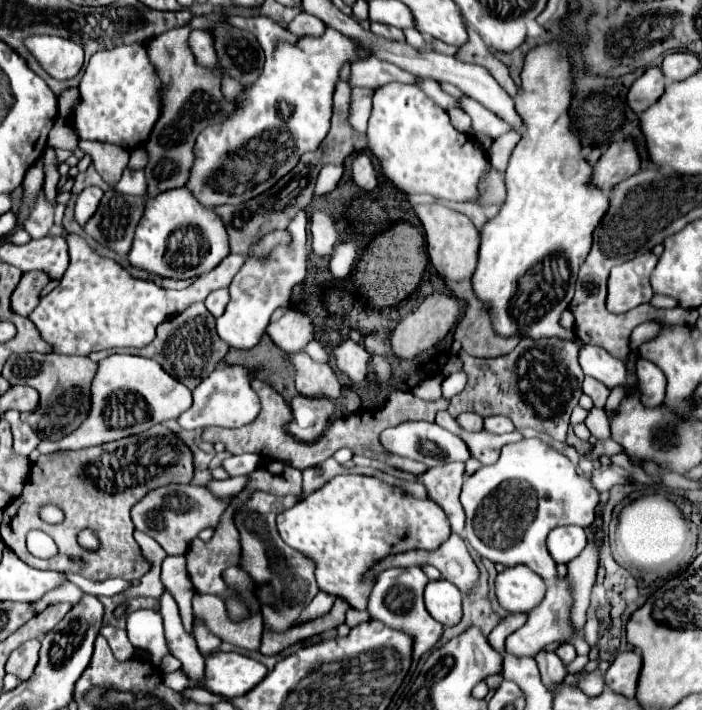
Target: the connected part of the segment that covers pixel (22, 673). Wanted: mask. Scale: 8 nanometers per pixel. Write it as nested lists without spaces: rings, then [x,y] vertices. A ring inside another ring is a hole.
[[[30,639],[24,645],[20,645],[16,651],[12,651],[12,655],[8,657],[6,663],[6,673],[14,673],[18,675],[22,681],[26,681],[38,661],[38,651],[40,651],[40,641],[38,639]]]

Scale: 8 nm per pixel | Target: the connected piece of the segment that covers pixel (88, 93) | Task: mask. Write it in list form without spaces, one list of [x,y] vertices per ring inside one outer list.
[[[120,45],[94,53],[78,87],[82,101],[72,115],[80,139],[114,143],[124,149],[136,149],[142,145],[160,117],[158,85],[160,79],[146,55],[146,45]]]

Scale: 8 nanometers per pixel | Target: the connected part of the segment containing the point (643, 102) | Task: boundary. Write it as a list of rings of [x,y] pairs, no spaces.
[[[650,67],[642,77],[638,77],[630,85],[628,95],[626,95],[626,103],[636,115],[640,115],[654,101],[658,101],[658,97],[664,93],[664,87],[666,87],[666,81],[664,81],[660,67]]]

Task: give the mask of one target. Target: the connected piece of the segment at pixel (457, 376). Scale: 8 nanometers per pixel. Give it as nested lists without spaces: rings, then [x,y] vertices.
[[[462,371],[448,375],[448,377],[442,381],[442,397],[446,397],[446,399],[454,397],[456,393],[460,393],[460,391],[464,389],[464,385],[466,385],[466,375],[464,375]]]

